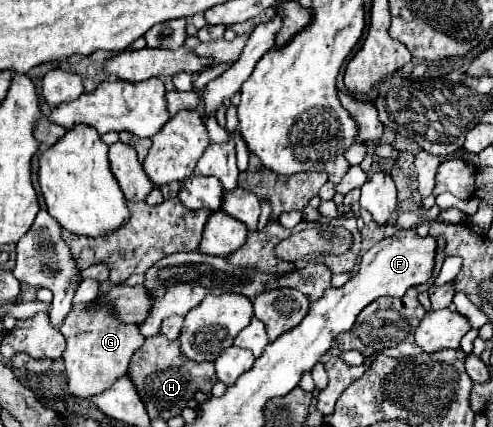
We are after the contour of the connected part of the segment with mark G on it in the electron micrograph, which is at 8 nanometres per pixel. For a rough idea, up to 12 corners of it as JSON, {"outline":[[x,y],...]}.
{"outline":[[72,303],[60,325],[70,393],[92,399],[144,343],[108,305]]}

